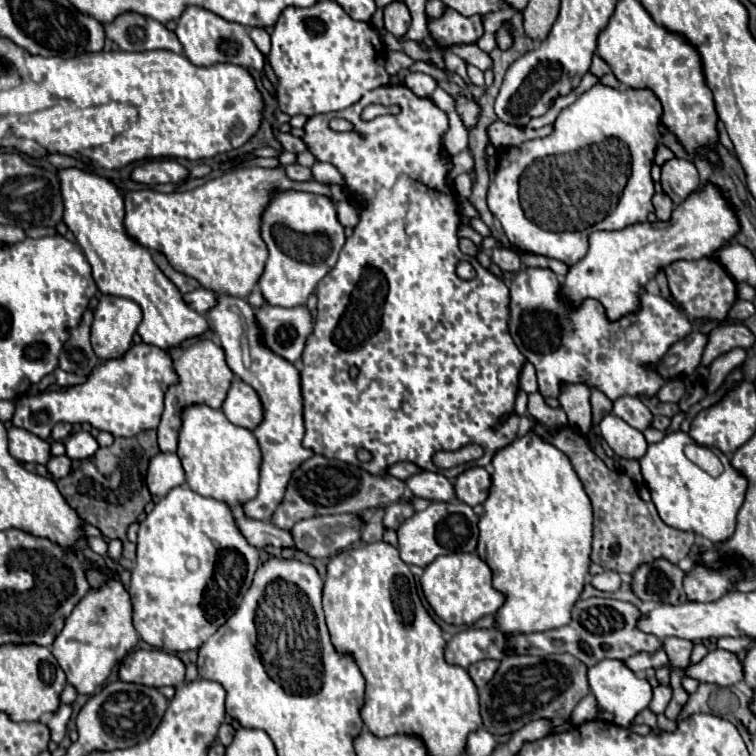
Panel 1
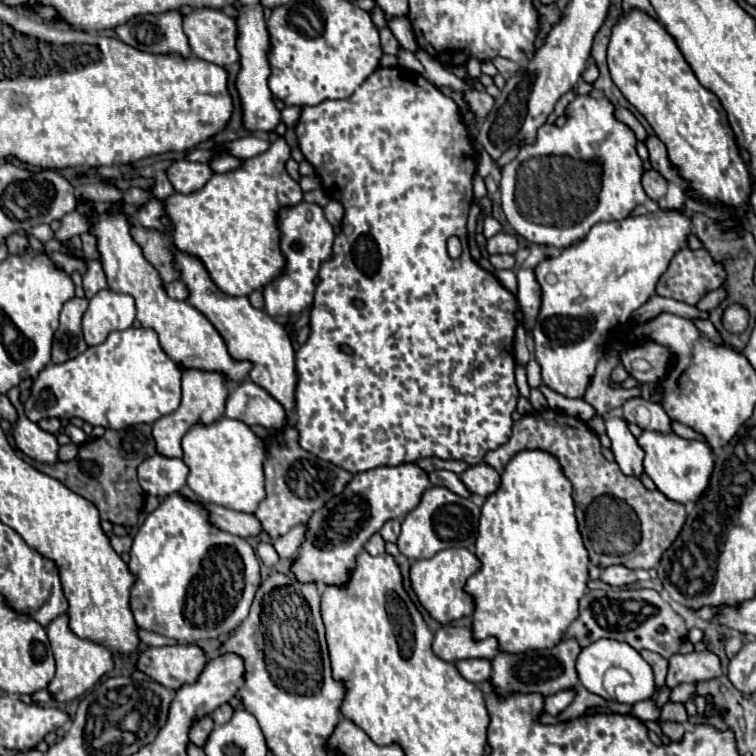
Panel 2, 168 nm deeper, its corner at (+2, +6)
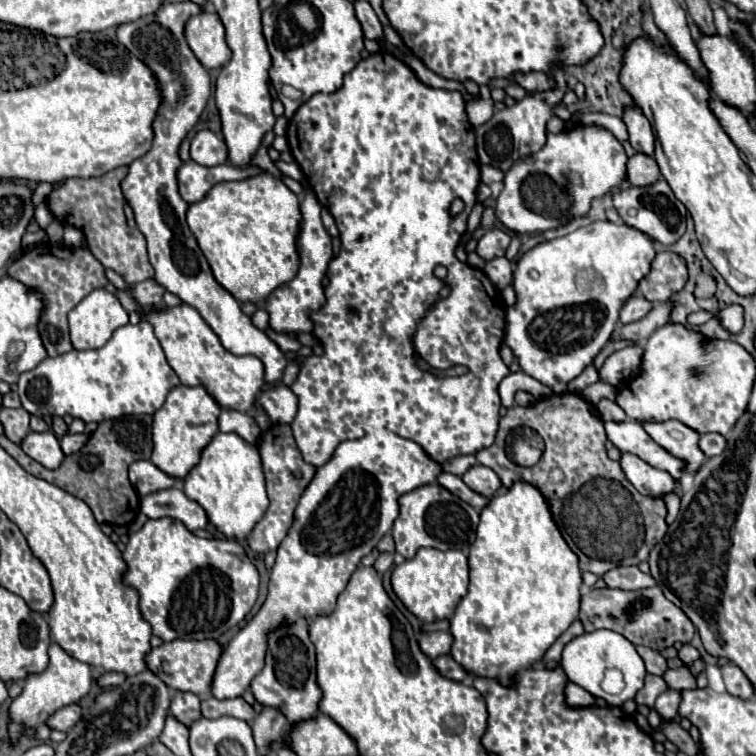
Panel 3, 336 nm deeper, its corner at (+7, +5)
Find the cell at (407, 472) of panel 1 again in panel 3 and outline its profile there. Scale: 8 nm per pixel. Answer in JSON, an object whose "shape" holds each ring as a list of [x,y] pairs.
{"shape":[[[461,455],[461,457],[455,457],[453,461],[447,461],[447,463],[443,463],[443,469],[445,471],[449,471],[449,473],[453,473],[453,475],[463,475],[469,467],[473,467],[473,465],[477,465],[477,459],[475,459],[475,455]]]}

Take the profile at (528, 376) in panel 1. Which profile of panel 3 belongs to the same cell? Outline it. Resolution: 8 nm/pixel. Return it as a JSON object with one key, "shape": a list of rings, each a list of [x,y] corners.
{"shape":[[[607,421],[605,423],[605,431],[607,431],[607,439],[623,453],[635,453],[641,455],[641,459],[645,463],[649,463],[655,469],[663,469],[667,473],[671,473],[673,477],[681,479],[681,471],[685,465],[681,465],[681,461],[677,461],[671,453],[665,453],[665,449],[661,449],[643,429],[641,423],[635,421],[623,421],[623,423],[615,423],[615,421]]]}

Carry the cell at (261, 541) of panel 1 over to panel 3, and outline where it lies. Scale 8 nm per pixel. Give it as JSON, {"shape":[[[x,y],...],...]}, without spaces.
{"shape":[[[179,487],[155,491],[141,497],[141,513],[149,519],[179,519],[189,531],[205,529],[209,525],[207,513],[195,501],[187,499],[187,495]]]}

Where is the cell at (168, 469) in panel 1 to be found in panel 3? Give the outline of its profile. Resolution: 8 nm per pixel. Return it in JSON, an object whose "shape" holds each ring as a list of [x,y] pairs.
{"shape":[[[151,461],[131,463],[129,465],[129,481],[141,497],[147,495],[147,493],[153,493],[153,491],[159,491],[159,489],[169,489],[169,487],[175,485],[175,479],[165,475]]]}

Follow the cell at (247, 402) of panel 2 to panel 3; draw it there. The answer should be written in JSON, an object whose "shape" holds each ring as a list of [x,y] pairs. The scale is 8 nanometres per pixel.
{"shape":[[[275,385],[269,391],[263,391],[257,403],[265,409],[273,423],[291,423],[297,413],[297,395],[287,385]]]}

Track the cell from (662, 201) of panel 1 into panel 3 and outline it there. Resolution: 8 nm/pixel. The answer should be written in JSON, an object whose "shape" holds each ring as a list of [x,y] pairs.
{"shape":[[[635,153],[633,157],[629,157],[627,161],[627,181],[629,185],[651,185],[653,181],[659,179],[659,167],[655,157],[645,155],[645,153]]]}

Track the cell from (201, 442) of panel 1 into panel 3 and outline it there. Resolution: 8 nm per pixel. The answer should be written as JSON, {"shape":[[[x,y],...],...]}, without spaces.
{"shape":[[[217,433],[201,453],[199,465],[183,481],[185,495],[199,503],[209,523],[229,539],[247,539],[269,507],[259,451],[235,433]]]}

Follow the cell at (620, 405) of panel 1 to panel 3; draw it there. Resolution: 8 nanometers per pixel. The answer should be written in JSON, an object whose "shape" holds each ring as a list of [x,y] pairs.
{"shape":[[[665,421],[665,423],[643,423],[643,429],[651,435],[651,439],[669,451],[673,457],[685,463],[683,473],[697,473],[701,463],[707,459],[699,449],[699,433],[687,427],[681,421]]]}

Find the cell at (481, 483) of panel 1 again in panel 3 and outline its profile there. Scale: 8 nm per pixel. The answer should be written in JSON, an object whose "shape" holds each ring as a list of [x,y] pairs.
{"shape":[[[485,465],[471,467],[461,479],[465,481],[467,487],[471,487],[473,491],[477,491],[479,495],[485,495],[485,497],[493,497],[501,487],[501,481],[495,475],[495,471]]]}

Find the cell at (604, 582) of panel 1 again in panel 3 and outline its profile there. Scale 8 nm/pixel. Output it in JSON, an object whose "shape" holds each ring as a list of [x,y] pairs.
{"shape":[[[617,567],[605,573],[603,579],[607,587],[625,589],[625,591],[635,591],[635,589],[645,589],[655,585],[655,579],[647,573],[641,573],[639,567]]]}

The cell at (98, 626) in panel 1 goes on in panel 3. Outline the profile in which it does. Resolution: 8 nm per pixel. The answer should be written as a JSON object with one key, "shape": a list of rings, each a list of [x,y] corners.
{"shape":[[[55,641],[49,647],[49,665],[41,673],[29,673],[23,679],[23,691],[19,697],[13,699],[9,705],[9,743],[15,745],[25,729],[33,729],[41,723],[45,723],[55,711],[59,711],[65,705],[77,703],[81,697],[89,693],[93,683],[91,667],[69,657]]]}

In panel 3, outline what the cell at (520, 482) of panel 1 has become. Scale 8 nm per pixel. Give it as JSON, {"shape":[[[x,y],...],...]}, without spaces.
{"shape":[[[515,483],[505,495],[495,495],[481,511],[477,539],[469,551],[469,591],[449,619],[449,633],[453,635],[451,657],[465,673],[497,679],[501,685],[511,687],[513,675],[541,661],[555,639],[577,619],[579,587],[577,555],[565,545],[543,495],[529,483]]]}

